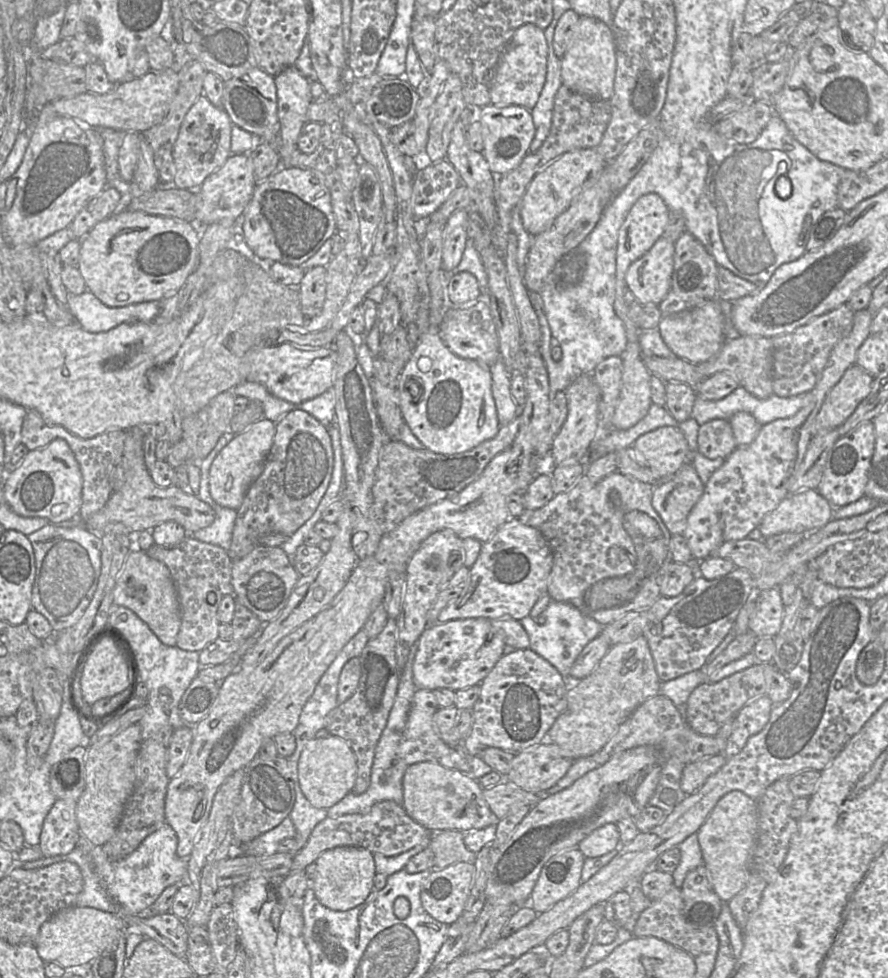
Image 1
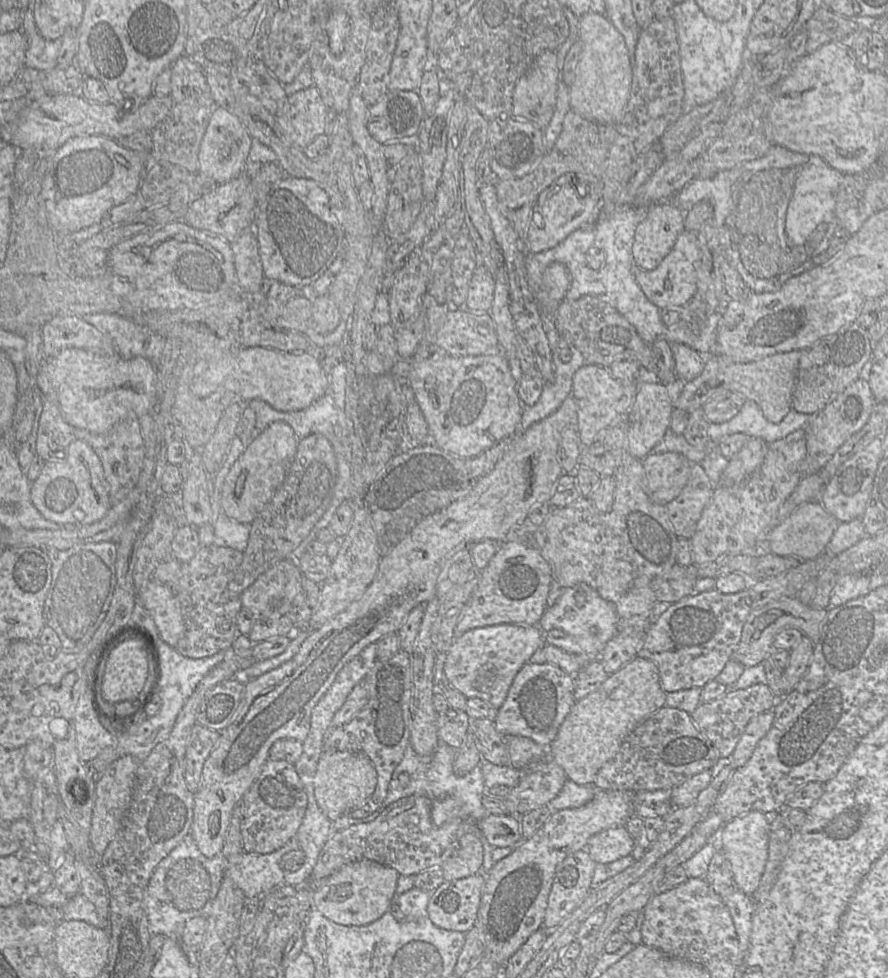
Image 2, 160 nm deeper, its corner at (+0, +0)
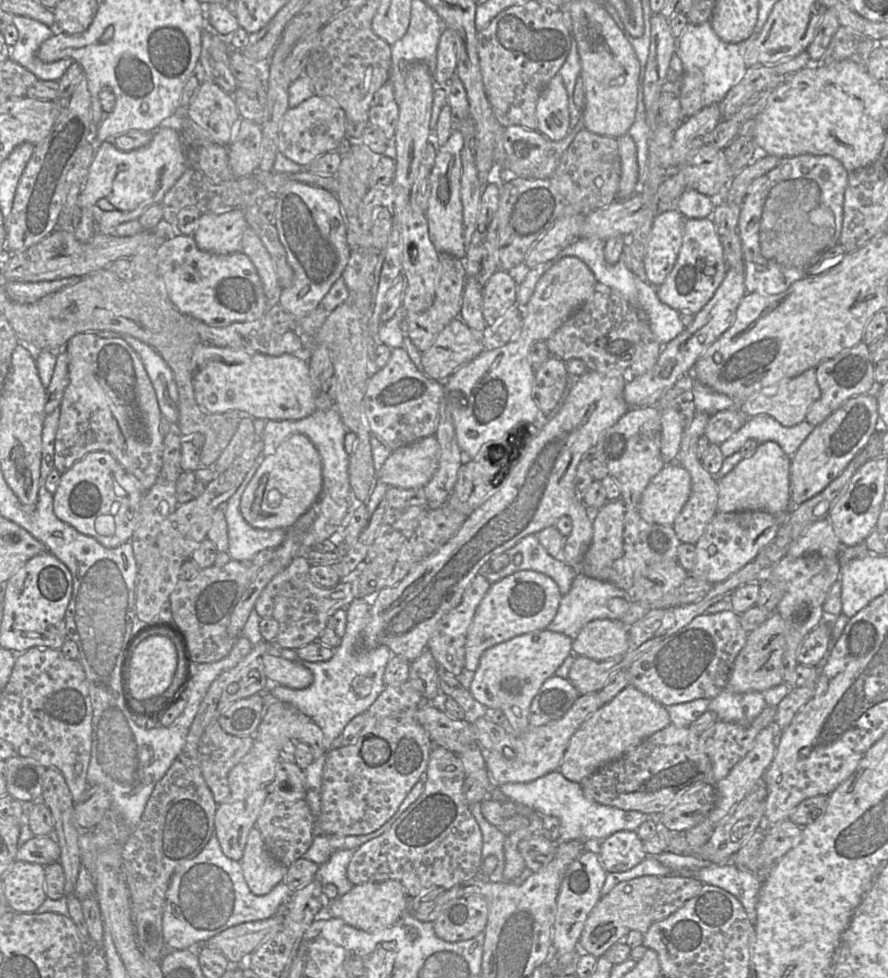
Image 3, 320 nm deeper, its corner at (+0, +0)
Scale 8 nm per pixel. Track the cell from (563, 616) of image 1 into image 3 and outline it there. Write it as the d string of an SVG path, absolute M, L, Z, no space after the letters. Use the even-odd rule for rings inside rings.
M578 572L573 579L569 592L562 596L555 617L547 625L545 630L562 633L573 640L578 636L583 626L592 620L614 620L614 614L610 611L607 604L610 599L618 597L633 601L627 591L618 588L612 583L589 578L583 573Z

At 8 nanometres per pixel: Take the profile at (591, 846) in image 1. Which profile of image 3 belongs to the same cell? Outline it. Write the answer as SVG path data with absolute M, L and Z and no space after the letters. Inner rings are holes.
M618 831L596 844L596 852L607 873L625 872L648 855L636 831Z

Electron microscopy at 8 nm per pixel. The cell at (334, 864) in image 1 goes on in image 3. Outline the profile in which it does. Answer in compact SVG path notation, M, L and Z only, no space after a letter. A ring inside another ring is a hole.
M395 880L367 882L353 885L343 896L328 900L328 915L340 919L346 924L367 932L386 929L402 918L407 911L407 892L401 883Z

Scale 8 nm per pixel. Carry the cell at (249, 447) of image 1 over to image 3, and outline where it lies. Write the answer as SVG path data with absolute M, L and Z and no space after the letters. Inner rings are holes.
M294 434L273 454L266 457L261 454L242 485L246 487L240 500L240 512L246 522L256 529L286 530L319 499L323 489L320 455L306 436Z

